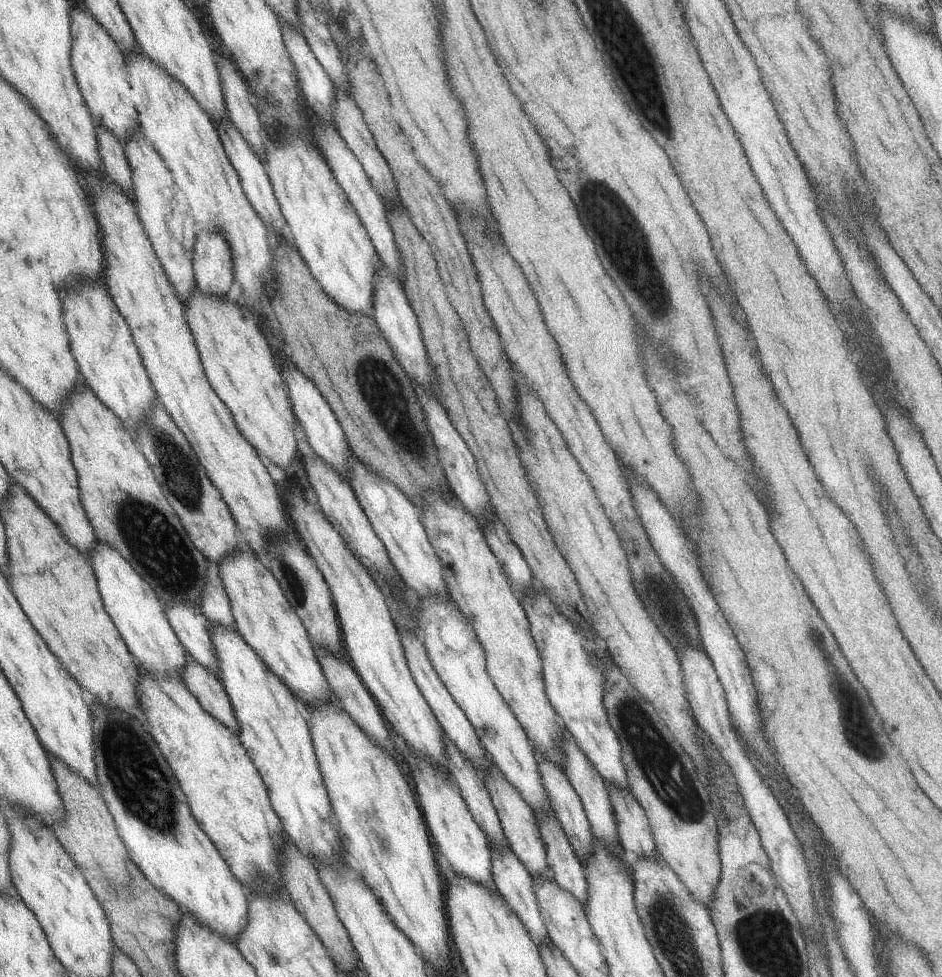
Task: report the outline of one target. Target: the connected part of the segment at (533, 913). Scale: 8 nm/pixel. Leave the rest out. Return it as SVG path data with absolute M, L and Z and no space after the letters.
M508 847L499 849L491 848L491 873L494 882L494 888L505 899L505 903L516 913L522 924L528 929L533 936L536 944L552 945L547 935L537 896L534 894L533 878L529 870L520 862L520 859Z

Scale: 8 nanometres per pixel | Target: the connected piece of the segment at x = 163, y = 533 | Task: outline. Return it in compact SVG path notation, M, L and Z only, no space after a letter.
M85 382L67 396L63 405L59 406L59 412L58 417L68 439L71 459L77 472L80 500L97 540L120 552L156 591L164 604L188 601L198 607L204 590L207 560L192 544L176 511L166 500L152 467L136 445L133 432L124 426L117 414L99 401Z

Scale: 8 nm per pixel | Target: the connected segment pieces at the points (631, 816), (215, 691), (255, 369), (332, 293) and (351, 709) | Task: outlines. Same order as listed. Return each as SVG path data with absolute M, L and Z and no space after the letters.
M607 786L608 796L615 814L617 835L622 850L632 859L656 857L652 829L645 810L624 789Z
M186 654L181 679L208 714L237 732L238 725L230 699L221 680L206 665Z
M196 287L185 300L185 317L192 333L204 374L214 392L224 402L234 417L237 429L251 445L255 446L260 458L269 458L272 464L284 470L286 478L292 483L290 464L296 458L298 444L294 437L294 423L297 421L287 393L283 376L278 363L272 357L270 345L262 331L259 320L242 305L229 302L227 297L211 297L201 293Z
M286 133L276 140L270 139L268 136L265 142L265 169L274 196L289 228L290 240L321 289L343 309L349 310L351 313L370 315L373 305L375 274L380 260L378 260L377 252L366 229L362 226L355 208L349 203L346 193L336 182L332 170L327 165L327 160L322 156L318 147L306 139L290 133Z
M314 648L319 660L321 669L323 670L325 679L327 680L331 694L338 700L341 707L353 718L353 721L361 728L361 731L370 737L375 743L378 743L388 754L392 752L386 748L388 743L388 731L386 724L380 715L380 709L376 707L376 701L364 686L359 674L353 667L344 659L334 653L325 653L320 649Z

